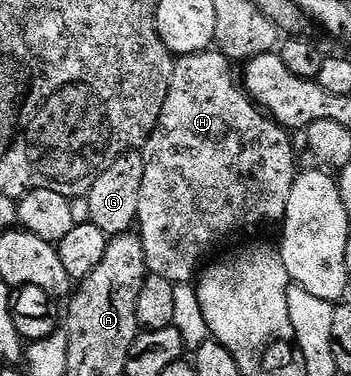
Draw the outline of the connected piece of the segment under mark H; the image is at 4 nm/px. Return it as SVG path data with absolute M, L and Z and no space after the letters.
M218 49L199 51L195 55L180 55L175 60L173 81L169 81L169 97L165 97L165 109L161 109L161 117L153 129L153 133L143 144L141 154L145 161L145 181L141 181L141 205L137 205L137 234L145 249L145 265L150 274L165 277L165 281L173 284L190 284L200 270L199 262L207 255L210 247L218 245L222 239L235 235L238 231L247 231L250 227L259 227L262 223L278 224L285 217L285 209L289 205L289 192L293 189L293 181L297 174L295 154L297 148L293 142L292 132L276 123L250 95L236 64L225 57Z

